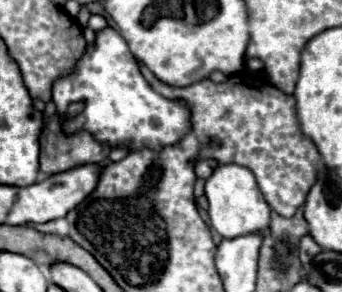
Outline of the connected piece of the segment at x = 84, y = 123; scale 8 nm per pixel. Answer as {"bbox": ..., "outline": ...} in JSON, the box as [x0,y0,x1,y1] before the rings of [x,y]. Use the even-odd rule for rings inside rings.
{"bbox":[52,26,192,152],"outline":[[[106,26],[96,32],[96,42],[86,48],[84,56],[76,62],[74,72],[62,76],[52,86],[52,100],[58,114],[64,118],[64,134],[74,134],[78,130],[88,130],[94,140],[108,144],[110,148],[124,146],[130,152],[150,148],[160,152],[166,146],[176,146],[192,128],[190,108],[186,100],[168,100],[158,94],[138,70],[126,40]],[[72,102],[84,102],[84,110],[76,116],[68,116],[68,106]]]}

